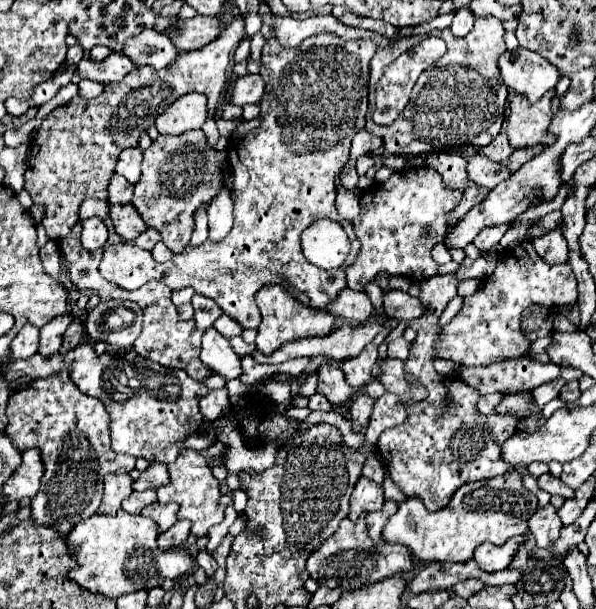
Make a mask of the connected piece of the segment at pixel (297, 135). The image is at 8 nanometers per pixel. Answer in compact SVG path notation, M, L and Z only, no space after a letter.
M270 30L272 36L266 40L264 48L262 48L262 58L260 58L260 76L264 78L266 82L266 92L262 96L262 100L258 102L260 106L260 116L254 118L254 120L240 120L236 130L232 132L230 140L228 140L228 148L226 148L226 154L228 154L228 164L232 168L232 176L234 176L234 190L232 190L232 200L234 200L234 228L230 230L228 238L224 238L222 242L212 242L212 240L206 240L204 244L200 246L186 246L184 252L180 254L174 254L168 262L164 264L158 264L154 258L152 258L152 252L148 250L142 250L134 244L128 244L128 242L120 242L120 244L114 244L114 246L108 246L104 250L104 256L102 256L102 262L100 262L100 274L118 284L118 286L124 286L124 288L140 288L142 284L150 282L150 280L160 280L164 282L170 290L180 290L180 288L194 288L198 294L202 296L208 296L212 298L228 316L232 316L238 324L242 324L244 329L256 329L261 323L261 313L257 306L254 304L254 294L266 286L266 284L282 284L294 298L298 298L300 302L308 304L308 306L314 306L314 308L320 308L324 310L324 306L334 300L334 296L346 288L346 278L344 278L344 272L346 268L356 260L358 252L350 250L348 258L346 258L346 264L340 266L340 270L322 270L314 264L308 264L308 260L304 258L302 254L302 246L300 246L300 236L304 232L304 228L308 228L316 218L330 218L330 220L336 220L340 222L344 228L346 228L346 220L340 218L338 210L336 210L336 186L334 186L334 178L338 174L338 170L348 162L348 154L350 154L350 142L354 138L356 132L360 132L364 128L364 120L366 120L366 110L368 110L368 78L370 78L370 60L372 56L376 54L376 42L374 40L368 40L368 38L360 38L360 40L344 40L344 38L338 38L336 34L316 34L316 36L310 36L306 38L300 46L294 46L294 48L286 48L278 42L278 38L274 36L274 30Z

